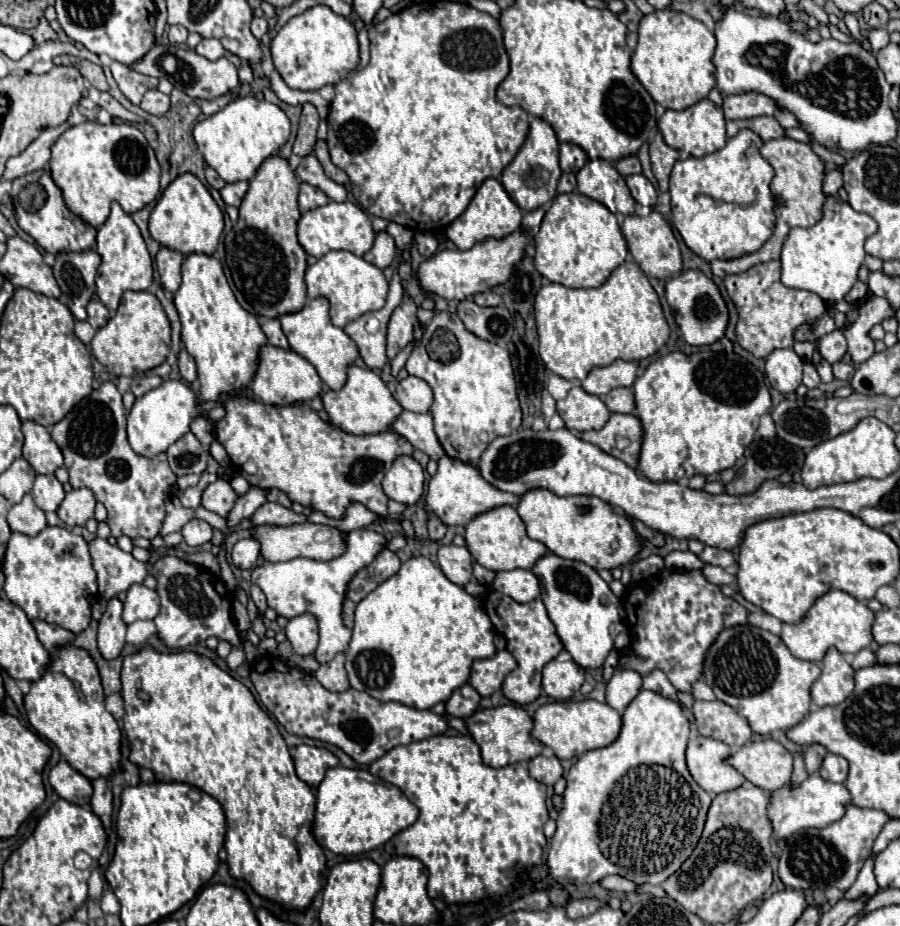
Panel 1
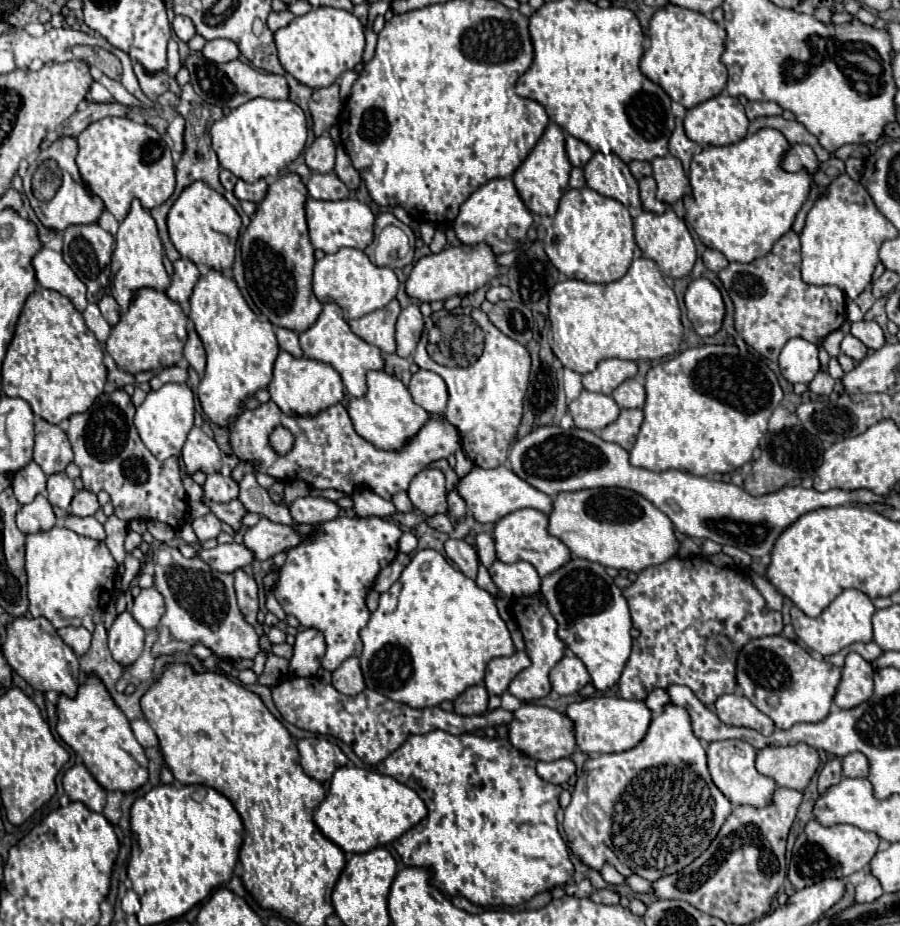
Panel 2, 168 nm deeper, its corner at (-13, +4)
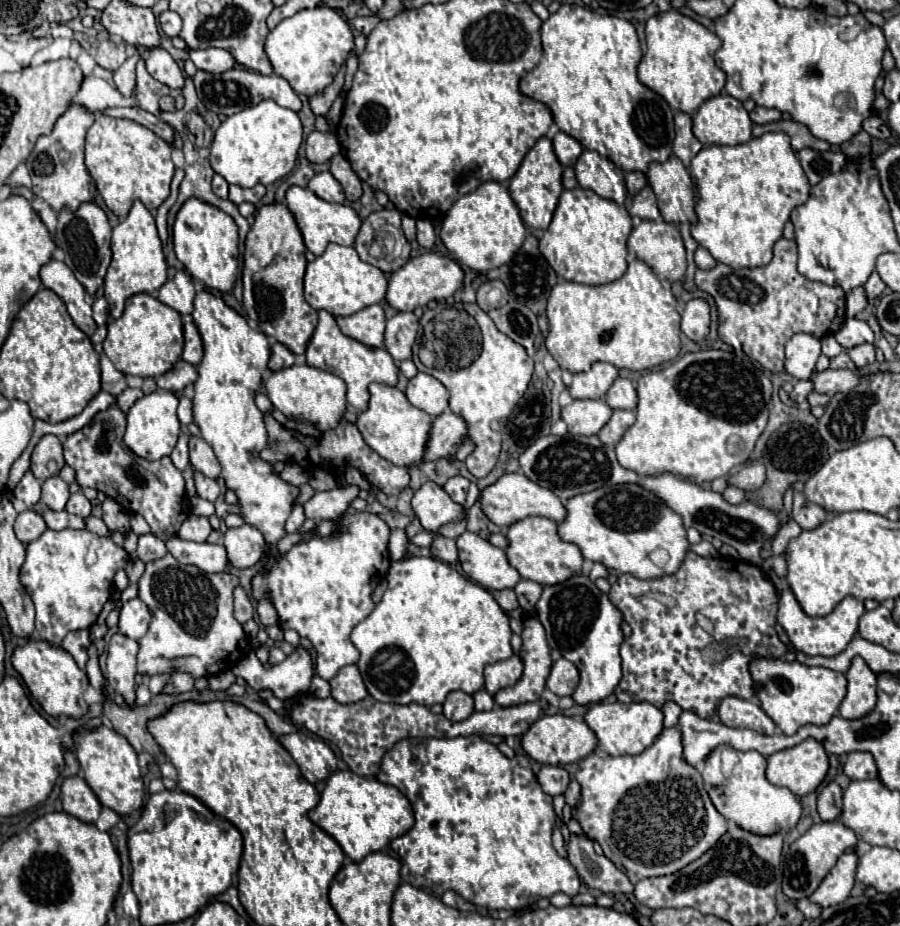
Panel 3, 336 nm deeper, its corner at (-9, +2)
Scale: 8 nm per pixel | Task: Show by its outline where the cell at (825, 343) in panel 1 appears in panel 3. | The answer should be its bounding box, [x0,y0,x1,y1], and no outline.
[847,343,875,367]

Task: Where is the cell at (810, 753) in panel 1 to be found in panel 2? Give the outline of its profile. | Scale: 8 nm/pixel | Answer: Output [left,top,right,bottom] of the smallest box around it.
[819,759,841,795]

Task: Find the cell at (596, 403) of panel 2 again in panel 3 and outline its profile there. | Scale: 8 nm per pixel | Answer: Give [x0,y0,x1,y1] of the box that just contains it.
[561,399,613,435]

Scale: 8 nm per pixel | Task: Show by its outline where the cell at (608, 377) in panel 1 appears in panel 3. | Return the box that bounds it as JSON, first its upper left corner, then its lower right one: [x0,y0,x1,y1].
[569,363,619,399]

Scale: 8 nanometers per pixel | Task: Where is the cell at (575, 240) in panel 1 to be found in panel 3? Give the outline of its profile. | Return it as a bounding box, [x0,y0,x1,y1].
[539,189,631,285]

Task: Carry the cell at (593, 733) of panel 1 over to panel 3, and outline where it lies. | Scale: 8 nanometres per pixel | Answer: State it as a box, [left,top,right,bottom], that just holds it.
[583,703,663,755]

